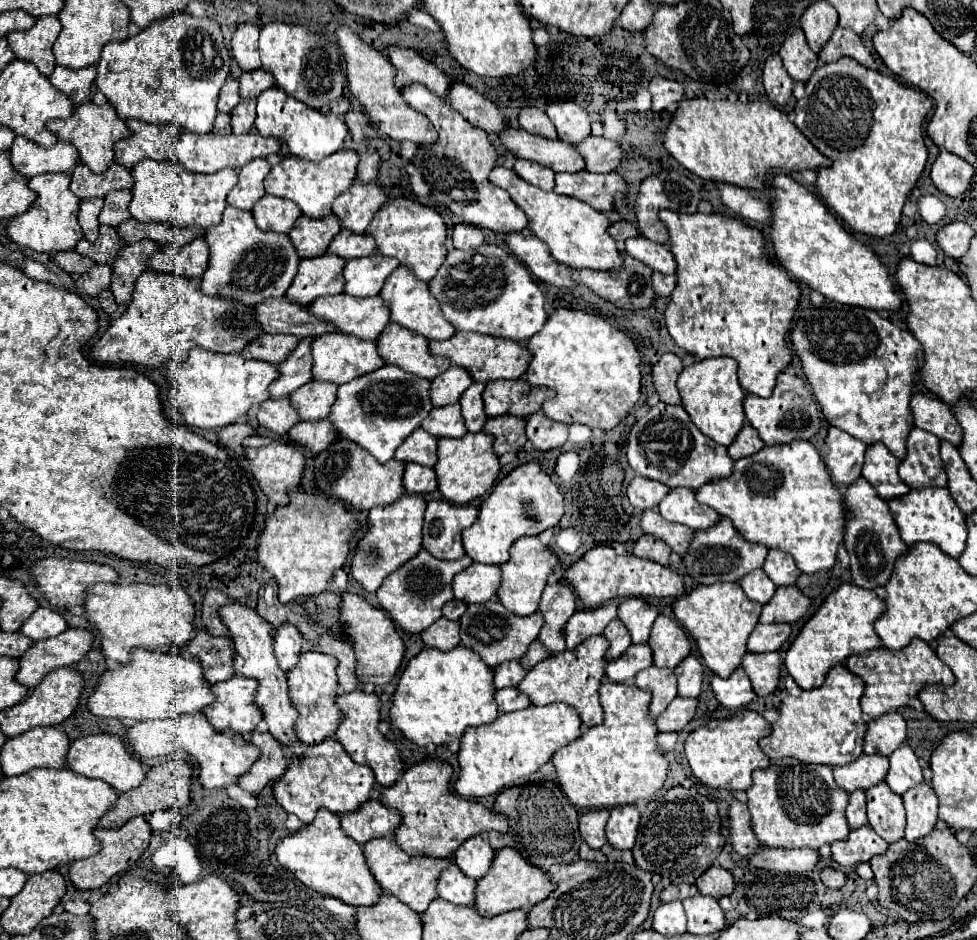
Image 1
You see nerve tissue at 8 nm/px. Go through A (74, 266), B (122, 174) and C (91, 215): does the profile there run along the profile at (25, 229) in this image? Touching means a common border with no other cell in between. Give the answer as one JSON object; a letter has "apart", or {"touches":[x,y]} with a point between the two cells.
{"A":{"touches":[63,250]},"B":{"touches":[71,190]},"C":{"touches":[78,220]}}

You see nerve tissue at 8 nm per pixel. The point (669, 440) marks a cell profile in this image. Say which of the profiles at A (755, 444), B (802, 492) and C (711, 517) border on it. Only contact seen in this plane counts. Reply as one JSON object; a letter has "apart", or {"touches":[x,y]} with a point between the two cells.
{"A":{"touches":[729,455]},"B":{"touches":[718,479]},"C":{"touches":[682,487]}}

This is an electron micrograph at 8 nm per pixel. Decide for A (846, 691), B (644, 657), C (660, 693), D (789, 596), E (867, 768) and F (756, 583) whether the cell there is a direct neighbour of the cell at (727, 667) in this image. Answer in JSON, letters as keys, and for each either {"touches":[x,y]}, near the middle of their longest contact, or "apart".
{"A":"apart","B":"apart","C":"apart","D":{"touches":[760,613]},"E":"apart","F":{"touches":[747,595]}}

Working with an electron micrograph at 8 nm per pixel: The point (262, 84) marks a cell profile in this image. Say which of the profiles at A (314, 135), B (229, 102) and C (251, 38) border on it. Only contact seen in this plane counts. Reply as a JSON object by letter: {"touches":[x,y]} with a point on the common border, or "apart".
{"A":{"touches":[264,89]},"B":{"touches":[238,90]},"C":{"touches":[252,69]}}

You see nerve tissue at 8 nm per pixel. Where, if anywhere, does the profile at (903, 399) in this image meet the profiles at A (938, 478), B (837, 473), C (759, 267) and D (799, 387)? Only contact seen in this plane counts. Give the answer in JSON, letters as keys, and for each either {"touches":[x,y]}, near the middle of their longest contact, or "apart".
{"A":{"touches":[906,441]},"B":{"touches":[848,433]},"C":{"touches":[788,338]},"D":{"touches":[816,401]}}

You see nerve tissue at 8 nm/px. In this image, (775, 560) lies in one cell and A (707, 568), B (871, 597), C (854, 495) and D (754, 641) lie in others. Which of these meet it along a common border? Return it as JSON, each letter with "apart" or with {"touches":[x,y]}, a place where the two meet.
{"A":{"touches":[765,558]},"B":"apart","C":"apart","D":"apart"}

